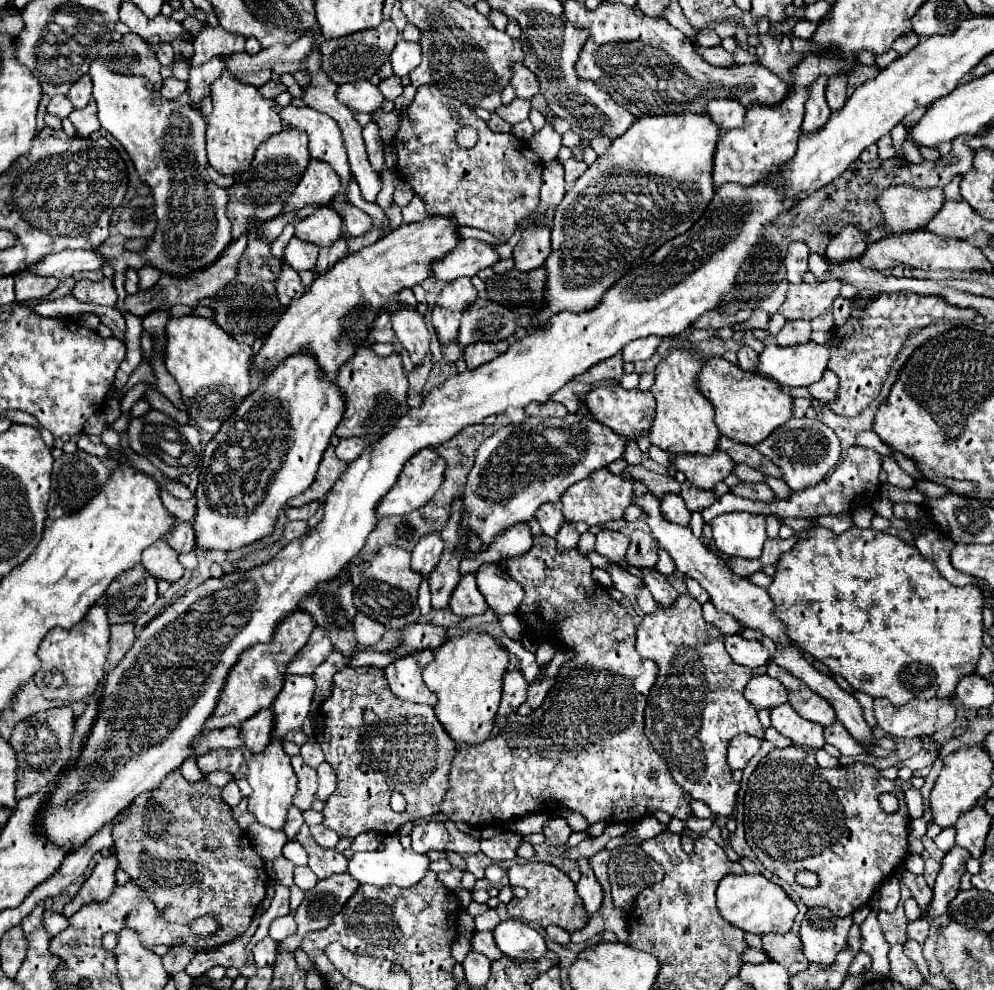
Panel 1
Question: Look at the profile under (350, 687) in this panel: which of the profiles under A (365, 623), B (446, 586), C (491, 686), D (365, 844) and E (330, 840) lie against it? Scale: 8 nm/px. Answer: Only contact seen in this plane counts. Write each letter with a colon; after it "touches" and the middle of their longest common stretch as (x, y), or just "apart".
A: apart
B: apart
C: touches (443, 727)
D: touches (371, 830)
E: touches (332, 829)

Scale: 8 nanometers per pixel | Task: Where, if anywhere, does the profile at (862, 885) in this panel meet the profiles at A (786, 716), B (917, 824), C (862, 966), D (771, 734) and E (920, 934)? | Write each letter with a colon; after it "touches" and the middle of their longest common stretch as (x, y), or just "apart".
A: touches (799, 746)
B: touches (908, 830)
C: apart
D: touches (784, 747)
E: apart

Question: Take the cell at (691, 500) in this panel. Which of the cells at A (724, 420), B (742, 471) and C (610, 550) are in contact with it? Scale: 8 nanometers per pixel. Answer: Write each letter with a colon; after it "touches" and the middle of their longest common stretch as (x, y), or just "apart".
A: apart
B: apart
C: apart

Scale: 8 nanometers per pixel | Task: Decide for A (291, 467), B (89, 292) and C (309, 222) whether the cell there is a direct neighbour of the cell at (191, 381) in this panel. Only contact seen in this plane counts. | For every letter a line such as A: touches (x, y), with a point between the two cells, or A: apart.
A: touches (232, 413)
B: apart
C: apart

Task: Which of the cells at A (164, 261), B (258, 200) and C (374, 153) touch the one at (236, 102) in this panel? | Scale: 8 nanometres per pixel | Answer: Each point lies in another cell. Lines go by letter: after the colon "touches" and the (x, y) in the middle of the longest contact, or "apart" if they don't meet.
A: touches (205, 140)
B: touches (273, 134)
C: apart

